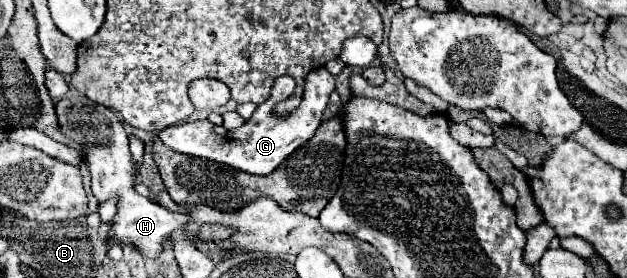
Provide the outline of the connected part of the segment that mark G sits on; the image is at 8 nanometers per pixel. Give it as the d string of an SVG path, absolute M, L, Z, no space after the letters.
M320 67L318 71L310 71L310 75L306 77L302 105L286 115L278 115L276 105L286 101L292 95L292 79L284 75L282 79L276 79L276 83L272 87L272 97L266 103L258 105L254 115L240 129L226 131L224 127L212 125L208 119L200 119L200 121L186 121L180 125L170 125L170 127L162 129L158 133L158 137L162 139L162 143L166 147L170 147L178 153L226 163L234 169L240 169L240 171L252 173L252 175L268 175L294 149L298 149L302 143L306 143L314 135L314 131L318 129L318 125L322 121L322 113L328 105L328 97L334 89L336 89L334 75L326 67Z

